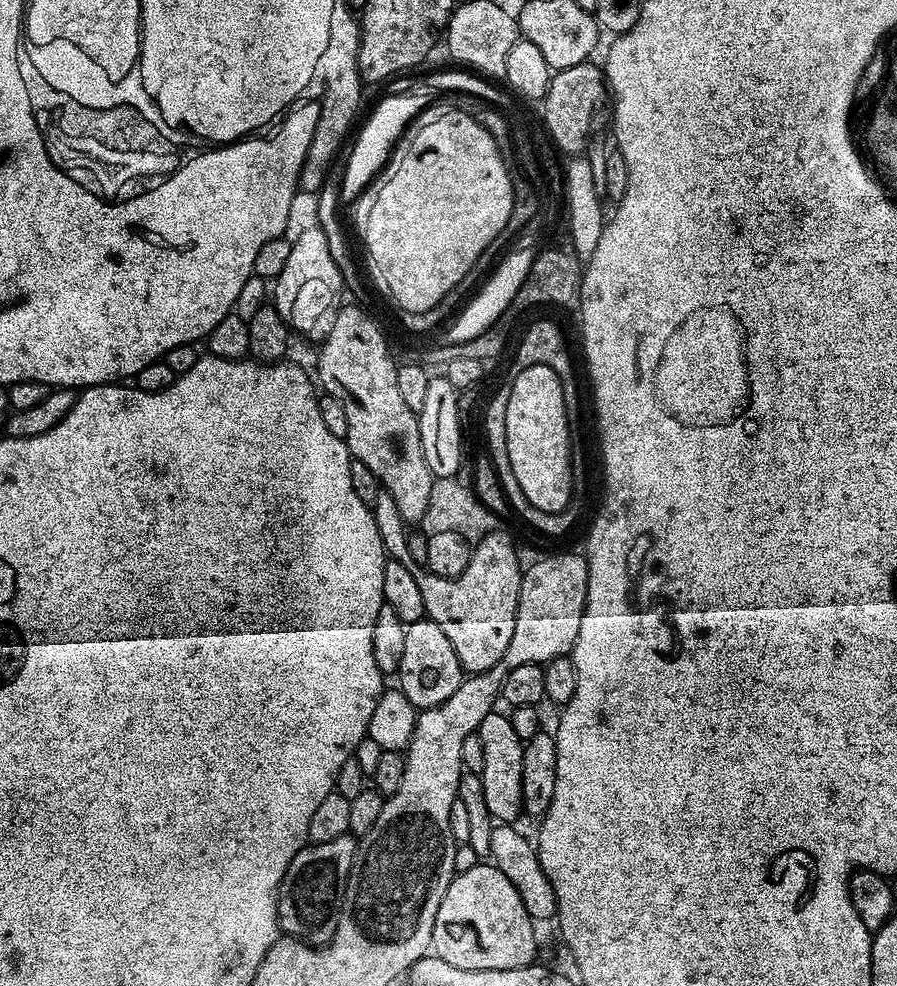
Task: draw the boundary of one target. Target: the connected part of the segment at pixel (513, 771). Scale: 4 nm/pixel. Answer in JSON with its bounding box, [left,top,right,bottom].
[478,710,525,822]

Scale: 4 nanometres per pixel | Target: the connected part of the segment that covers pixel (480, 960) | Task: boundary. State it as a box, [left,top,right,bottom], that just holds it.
[431,862,537,969]

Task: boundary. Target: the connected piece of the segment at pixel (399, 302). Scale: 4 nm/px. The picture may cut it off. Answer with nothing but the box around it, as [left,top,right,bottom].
[364,104,513,312]

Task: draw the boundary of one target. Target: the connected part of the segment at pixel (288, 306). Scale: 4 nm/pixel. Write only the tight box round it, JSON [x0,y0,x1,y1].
[274,226,346,342]

